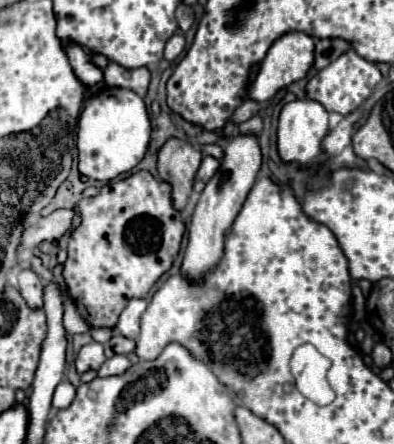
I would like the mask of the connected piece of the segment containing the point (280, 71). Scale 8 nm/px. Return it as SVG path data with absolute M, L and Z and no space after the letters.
M290 31L284 33L282 37L278 37L272 47L268 49L260 73L256 77L256 81L248 87L248 97L254 101L268 101L272 99L280 89L288 87L290 83L302 79L306 75L306 71L312 67L312 51L314 51L314 41L310 35L300 33L300 31Z

